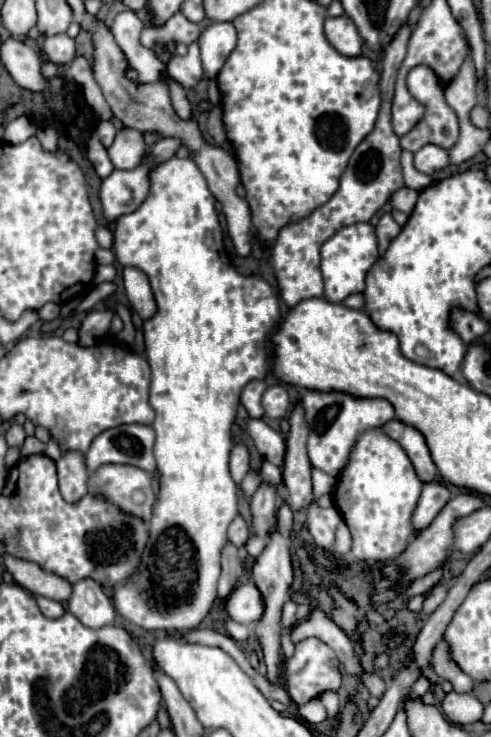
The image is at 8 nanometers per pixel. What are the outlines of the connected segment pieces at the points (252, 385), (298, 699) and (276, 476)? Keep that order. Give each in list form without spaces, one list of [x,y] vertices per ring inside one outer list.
[[[252,380],[242,390],[242,406],[248,410],[250,418],[262,418],[264,416],[262,394],[266,392],[266,388],[268,388],[268,384],[264,380]]]
[[[306,638],[296,644],[296,652],[292,658],[284,664],[284,678],[286,678],[286,690],[290,698],[296,704],[306,704],[308,700],[320,696],[326,690],[338,690],[342,676],[340,676],[340,662],[334,654],[334,650],[322,642],[320,638]]]
[[[262,464],[262,482],[270,482],[270,484],[278,484],[282,480],[282,470],[274,464]]]

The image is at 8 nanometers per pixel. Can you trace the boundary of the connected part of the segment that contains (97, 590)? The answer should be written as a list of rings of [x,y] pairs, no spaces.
[[[90,578],[76,582],[68,600],[68,610],[88,628],[102,628],[114,624],[116,610],[104,590]]]

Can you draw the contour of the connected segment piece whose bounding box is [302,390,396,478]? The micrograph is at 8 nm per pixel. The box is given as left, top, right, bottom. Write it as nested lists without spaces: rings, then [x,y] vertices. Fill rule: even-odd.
[[[310,390],[302,398],[308,422],[308,458],[312,466],[318,466],[322,472],[338,478],[348,458],[356,446],[358,436],[378,428],[396,418],[396,412],[388,400],[382,398],[352,398],[340,392],[316,392]]]

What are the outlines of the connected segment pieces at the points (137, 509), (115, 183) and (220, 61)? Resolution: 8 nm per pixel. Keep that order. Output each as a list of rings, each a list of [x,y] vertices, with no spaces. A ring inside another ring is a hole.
[[[100,466],[94,474],[90,474],[90,492],[104,494],[110,502],[120,506],[130,514],[138,514],[138,518],[150,522],[152,506],[156,502],[156,494],[152,490],[152,478],[146,470],[138,470],[136,466]]]
[[[150,162],[134,170],[114,170],[100,186],[100,202],[108,222],[114,222],[122,214],[136,210],[146,198]]]
[[[214,22],[200,36],[200,56],[208,78],[214,78],[236,48],[238,32],[232,22]]]

